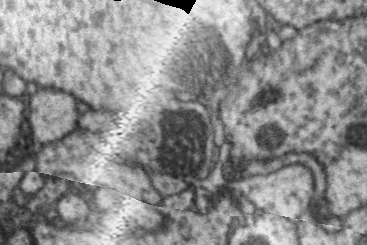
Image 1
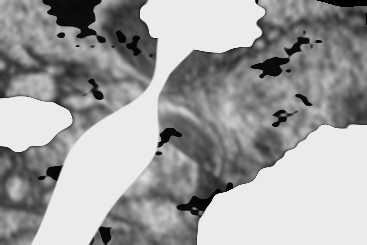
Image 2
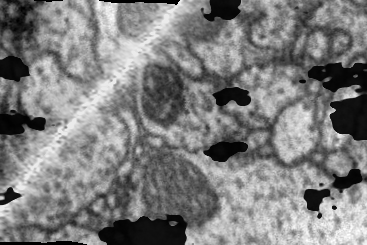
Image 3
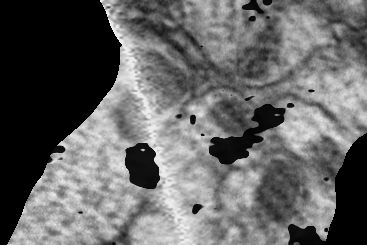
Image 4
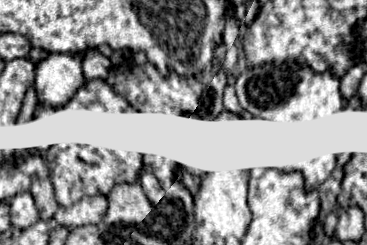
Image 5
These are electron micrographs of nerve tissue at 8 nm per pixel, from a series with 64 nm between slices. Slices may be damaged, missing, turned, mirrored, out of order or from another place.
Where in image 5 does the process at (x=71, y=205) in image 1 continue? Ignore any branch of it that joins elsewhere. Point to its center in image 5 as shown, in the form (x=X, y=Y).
(x=24, y=211)

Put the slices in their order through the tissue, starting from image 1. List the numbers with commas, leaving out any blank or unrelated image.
1, 2, 3, 4, 5

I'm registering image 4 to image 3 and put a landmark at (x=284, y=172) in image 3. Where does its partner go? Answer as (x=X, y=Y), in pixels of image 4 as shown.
(x=120, y=211)

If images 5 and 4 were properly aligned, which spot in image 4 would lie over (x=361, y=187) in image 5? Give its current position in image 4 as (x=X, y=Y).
(x=357, y=2)

